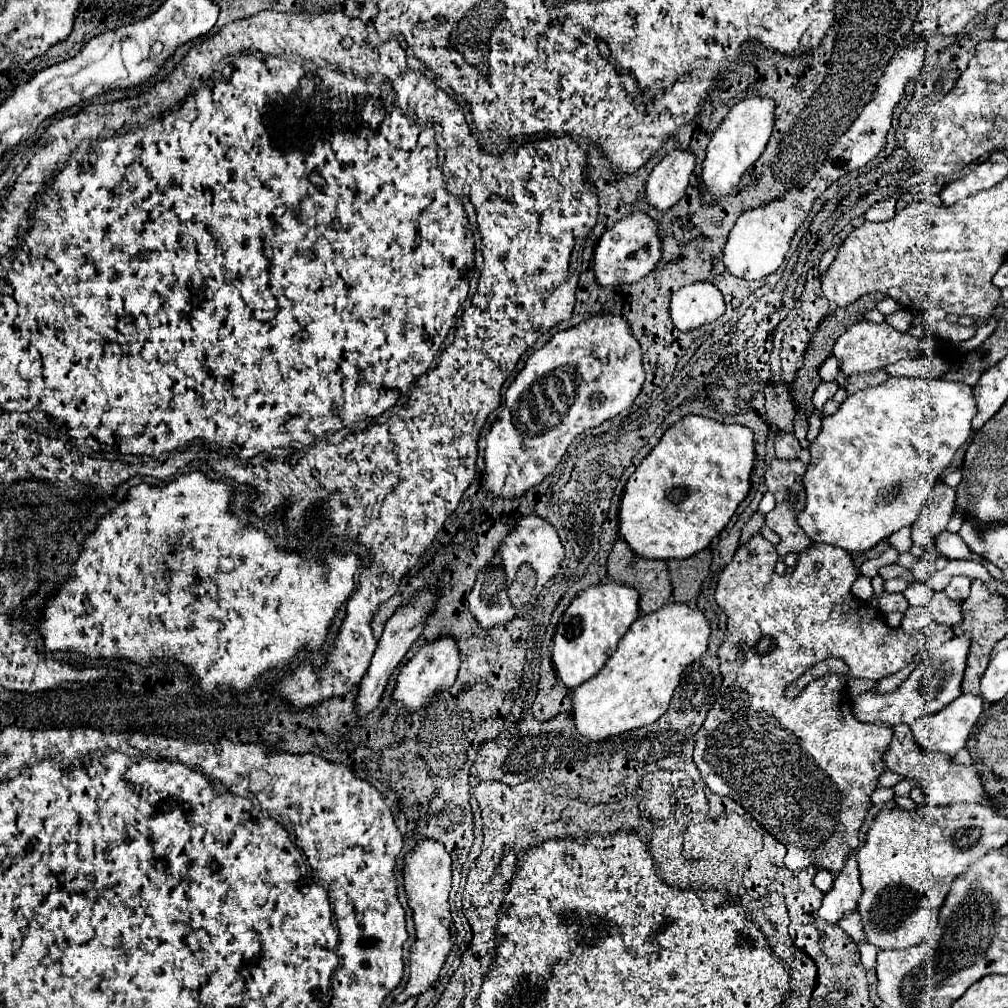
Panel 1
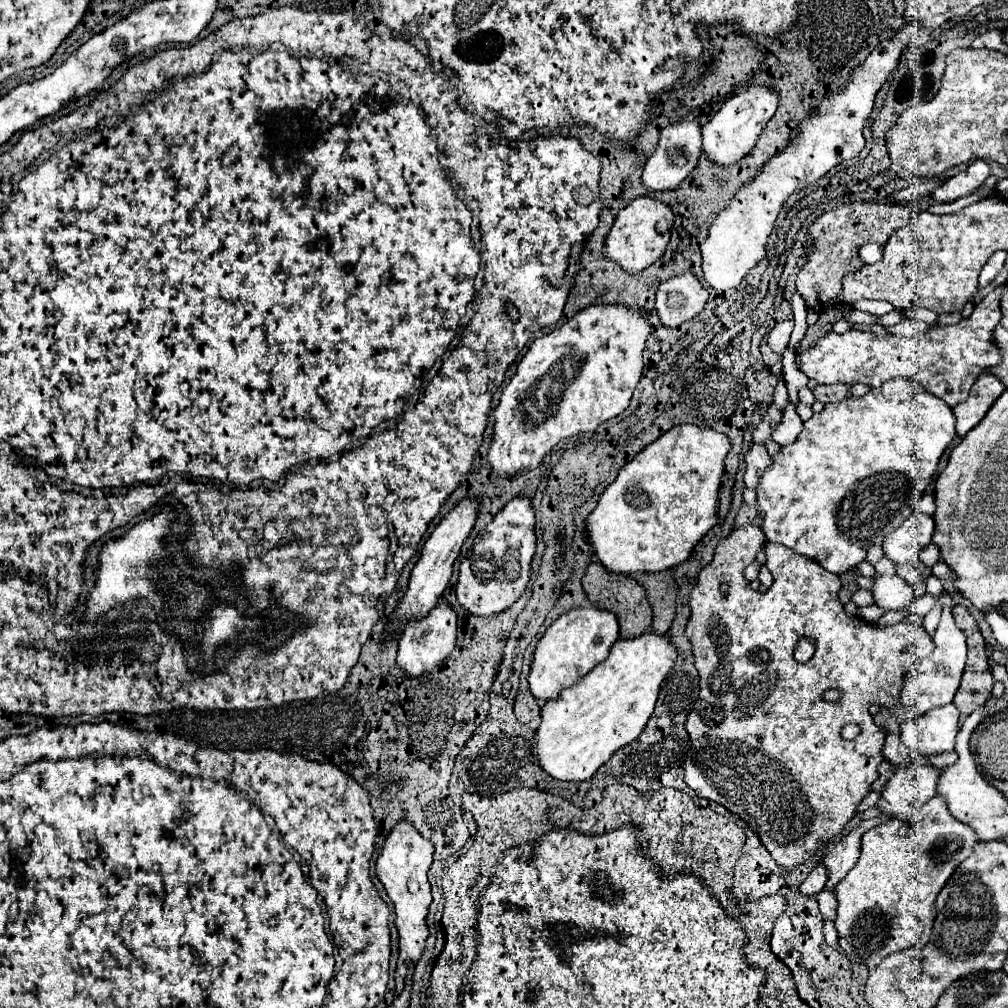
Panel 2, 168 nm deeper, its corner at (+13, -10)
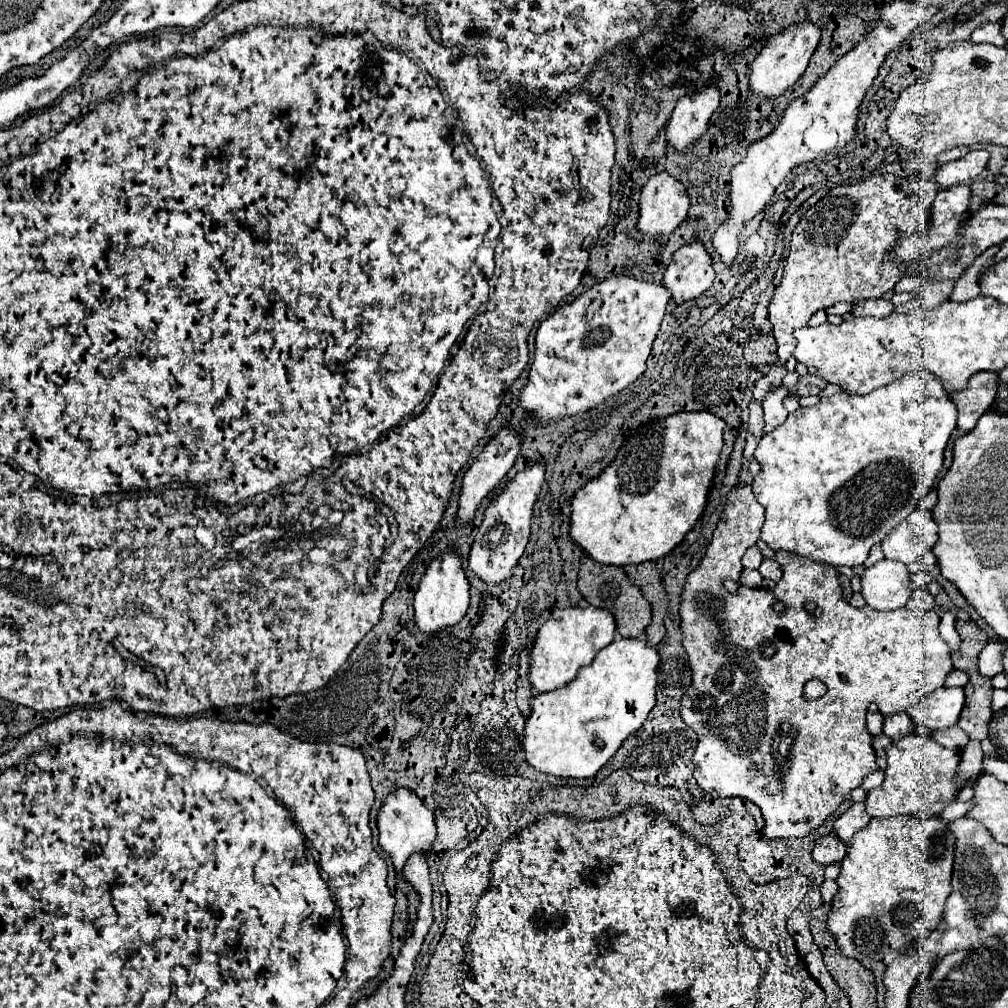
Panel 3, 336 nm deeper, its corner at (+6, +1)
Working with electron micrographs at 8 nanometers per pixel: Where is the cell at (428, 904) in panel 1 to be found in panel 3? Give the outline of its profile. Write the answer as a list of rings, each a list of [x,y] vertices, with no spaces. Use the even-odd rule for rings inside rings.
[[[395,787],[383,799],[383,805],[381,805],[379,813],[377,813],[377,829],[379,829],[379,845],[393,859],[393,865],[395,865],[395,871],[397,871],[397,885],[409,897],[409,919],[413,921],[417,905],[419,905],[419,897],[417,897],[417,893],[409,885],[405,885],[401,881],[401,869],[407,863],[407,857],[411,853],[415,853],[415,851],[431,851],[435,835],[437,835],[433,813],[431,813],[431,809],[427,809],[423,805],[423,801],[419,801],[419,797],[415,793],[411,793],[411,789],[407,789],[407,787]]]

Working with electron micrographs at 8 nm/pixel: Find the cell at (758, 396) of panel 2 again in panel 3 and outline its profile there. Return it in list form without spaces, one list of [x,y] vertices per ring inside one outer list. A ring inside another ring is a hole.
[[[753,331],[751,339],[745,345],[745,361],[751,367],[761,367],[761,365],[771,365],[777,361],[777,351],[775,351],[775,337],[771,333],[759,333]]]

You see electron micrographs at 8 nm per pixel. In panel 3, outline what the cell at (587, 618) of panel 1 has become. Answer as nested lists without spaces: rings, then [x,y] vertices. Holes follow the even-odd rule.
[[[583,605],[553,609],[551,617],[539,627],[531,649],[529,681],[537,693],[555,691],[567,685],[581,667],[587,667],[595,655],[615,639],[615,619],[609,611]]]

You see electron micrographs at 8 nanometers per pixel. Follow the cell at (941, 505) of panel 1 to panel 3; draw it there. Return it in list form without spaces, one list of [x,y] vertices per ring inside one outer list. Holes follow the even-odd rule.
[[[913,511],[883,541],[881,549],[887,559],[913,563],[937,543],[937,523],[931,513]]]

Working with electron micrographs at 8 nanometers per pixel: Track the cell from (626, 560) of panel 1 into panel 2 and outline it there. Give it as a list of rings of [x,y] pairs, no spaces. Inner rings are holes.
[[[592,562],[582,578],[582,586],[594,606],[616,612],[620,622],[620,638],[634,638],[644,634],[652,622],[652,608],[646,598],[646,590],[630,576],[608,572],[600,562]]]

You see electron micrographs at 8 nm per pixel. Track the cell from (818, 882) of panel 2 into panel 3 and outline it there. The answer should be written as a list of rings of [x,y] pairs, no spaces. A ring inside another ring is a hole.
[[[829,833],[815,841],[813,859],[819,865],[831,865],[831,863],[839,863],[845,857],[845,851],[847,851],[847,845],[843,845],[843,841],[839,841],[839,837]]]

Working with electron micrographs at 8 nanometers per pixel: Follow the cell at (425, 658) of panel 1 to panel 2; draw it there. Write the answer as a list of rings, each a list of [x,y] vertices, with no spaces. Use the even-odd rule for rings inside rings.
[[[440,600],[436,608],[430,610],[430,614],[420,622],[410,622],[398,642],[398,666],[404,670],[406,678],[418,678],[424,672],[430,672],[432,668],[446,662],[446,658],[452,654],[456,642],[456,614],[454,610]]]

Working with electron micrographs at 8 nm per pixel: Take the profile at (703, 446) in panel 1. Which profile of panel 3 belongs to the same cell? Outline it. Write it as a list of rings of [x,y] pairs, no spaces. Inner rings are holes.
[[[681,411],[635,429],[609,467],[575,491],[571,541],[603,565],[623,567],[665,557],[703,513],[723,447],[723,429],[725,423],[707,411]]]

